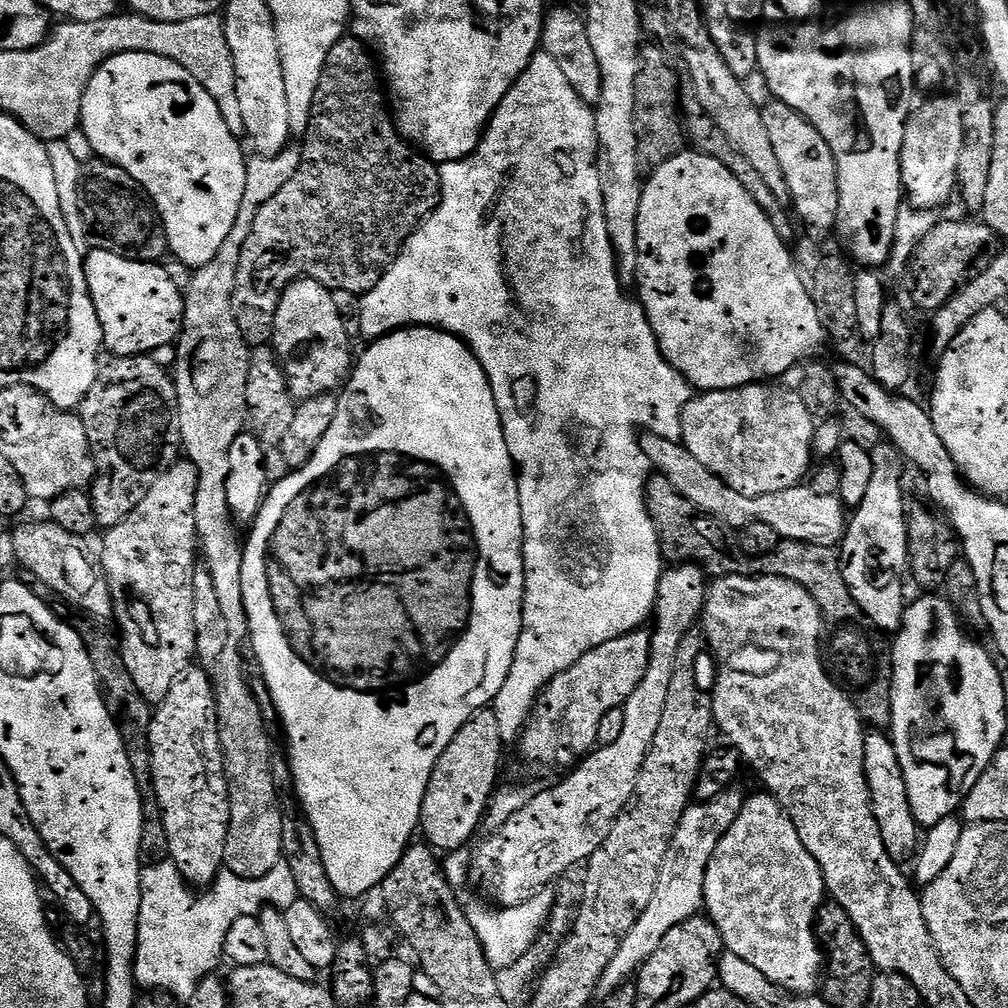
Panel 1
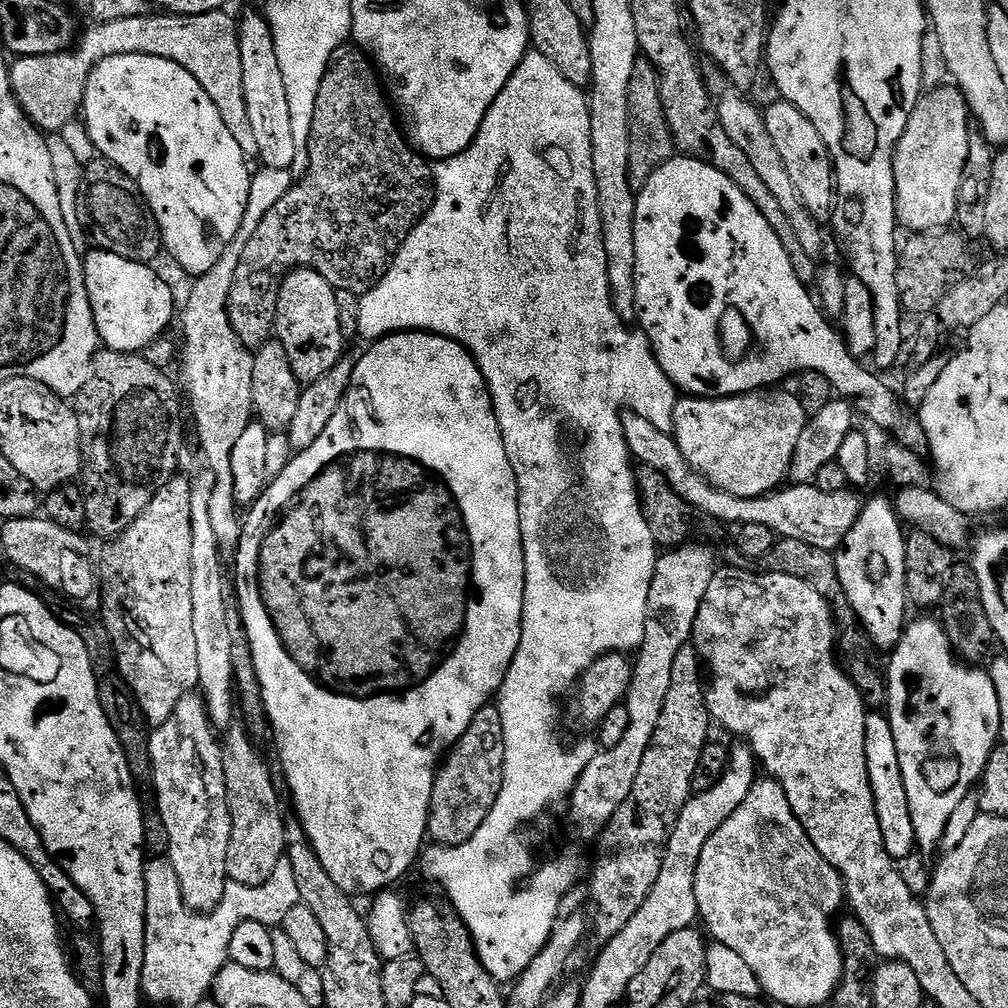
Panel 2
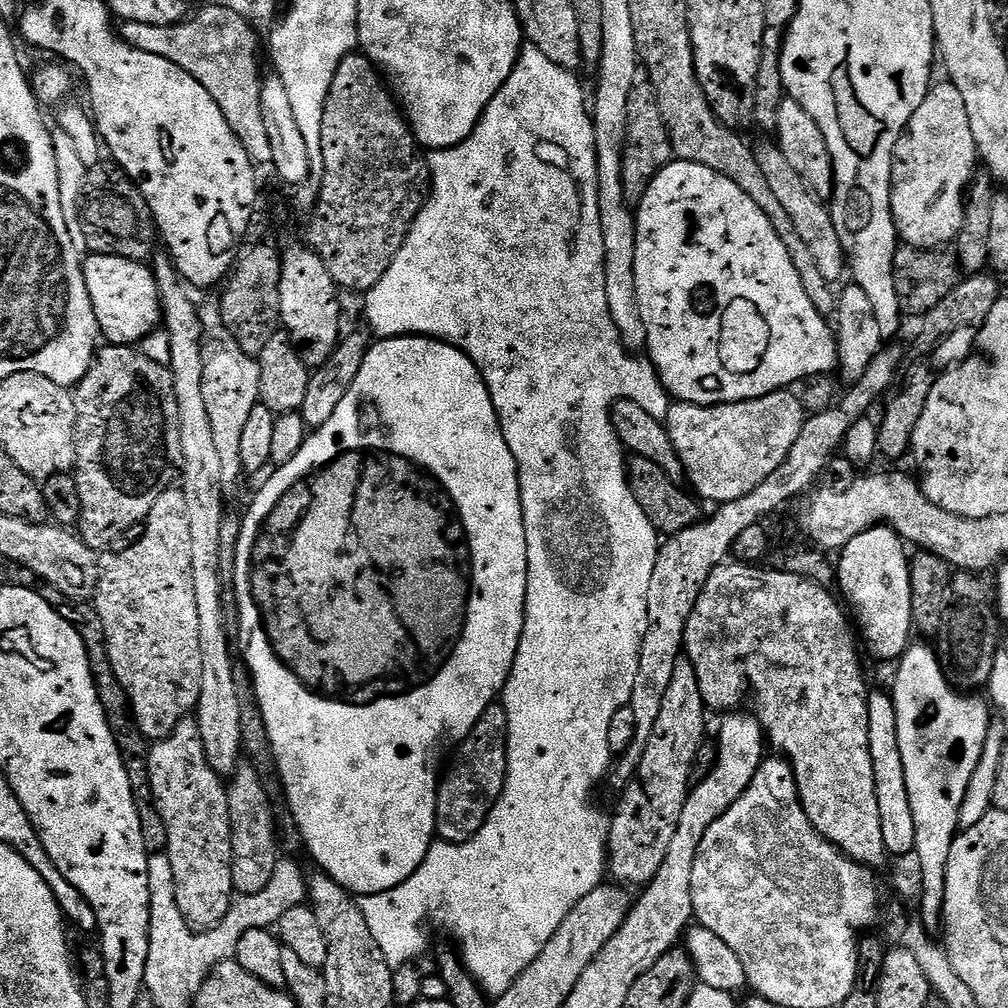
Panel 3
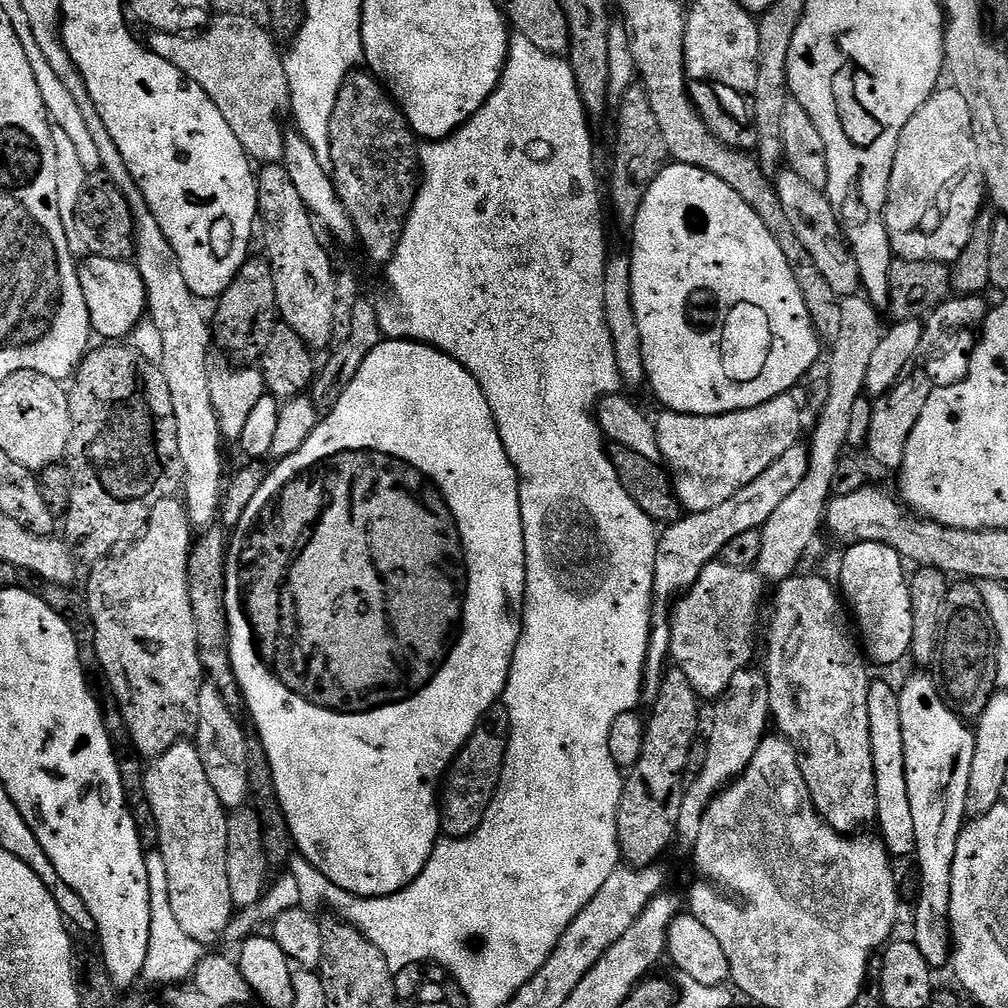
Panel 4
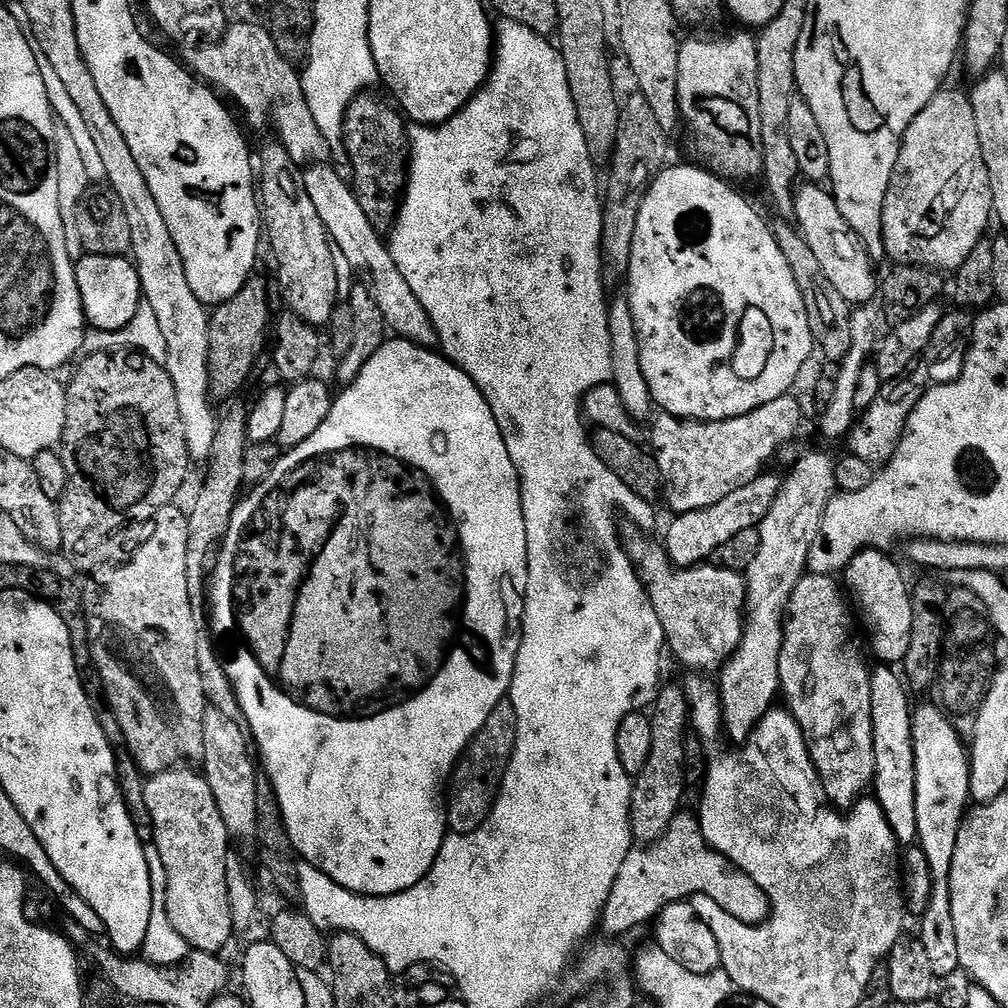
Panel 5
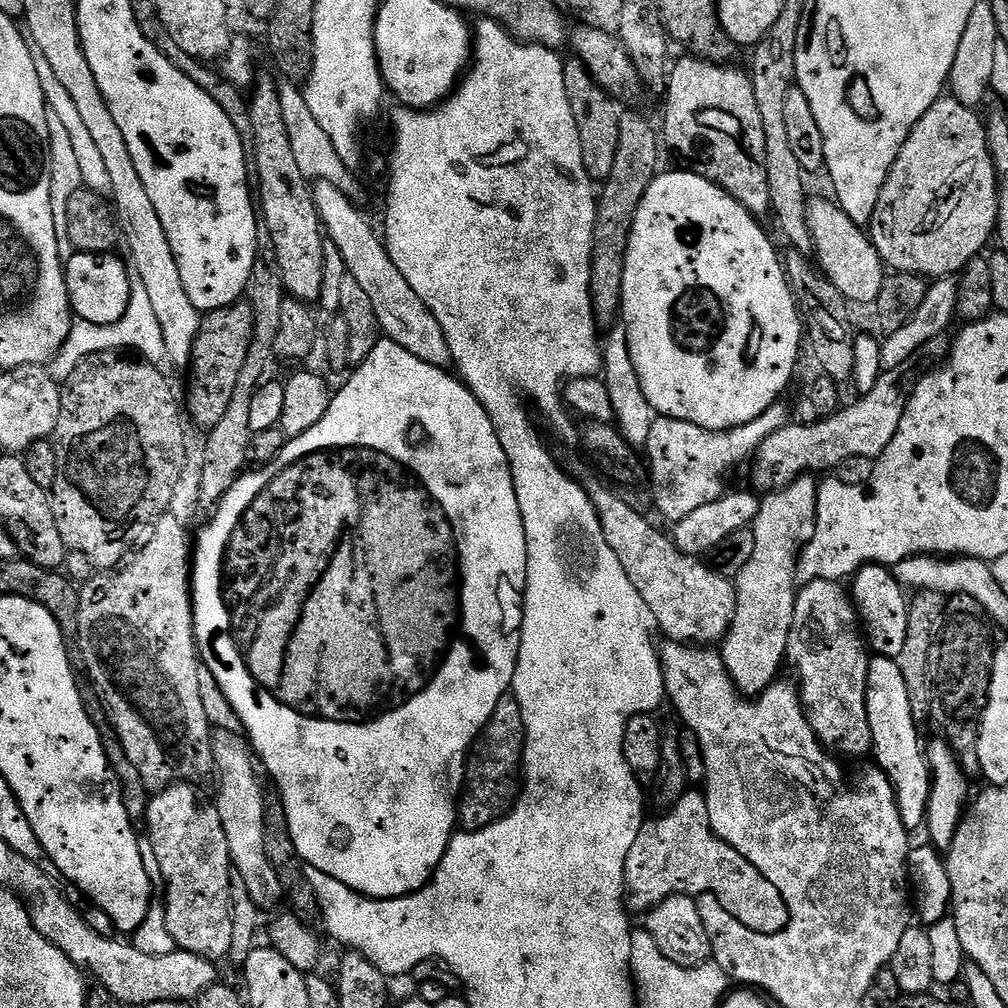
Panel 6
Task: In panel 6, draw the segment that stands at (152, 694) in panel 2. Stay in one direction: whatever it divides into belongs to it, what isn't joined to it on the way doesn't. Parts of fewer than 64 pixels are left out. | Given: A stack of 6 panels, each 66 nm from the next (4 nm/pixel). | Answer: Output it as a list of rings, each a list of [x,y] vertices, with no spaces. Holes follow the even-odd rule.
[[[165,514],[155,521],[148,545],[133,558],[132,565],[129,568],[121,567],[119,570],[100,574],[104,576],[94,577],[85,588],[81,587],[79,589],[78,634],[80,638],[78,646],[82,650],[82,658],[84,659],[83,671],[88,672],[93,686],[96,687],[97,694],[100,695],[101,702],[104,703],[105,710],[108,711],[108,720],[112,723],[112,728],[116,731],[121,746],[124,747],[121,748],[122,755],[134,765],[145,788],[153,793],[161,792],[163,788],[169,788],[171,784],[189,783],[193,786],[199,785],[199,780],[204,780],[208,775],[213,775],[216,772],[214,750],[212,749],[214,729],[206,718],[206,710],[202,710],[202,694],[198,690],[198,670],[202,666],[202,661],[200,659],[200,649],[196,647],[196,627],[192,617],[192,582],[190,579],[190,569],[194,559],[194,544],[190,536],[188,540],[187,526],[178,517],[172,515]]]

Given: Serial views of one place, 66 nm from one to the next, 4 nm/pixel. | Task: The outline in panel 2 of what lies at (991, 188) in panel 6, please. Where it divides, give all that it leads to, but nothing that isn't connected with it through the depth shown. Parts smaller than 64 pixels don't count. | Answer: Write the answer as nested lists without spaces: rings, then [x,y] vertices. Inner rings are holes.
[[[955,86],[936,88],[933,92],[925,91],[921,95],[920,101],[906,122],[902,138],[896,144],[896,153],[892,155],[896,187],[896,219],[901,229],[909,228],[907,231],[912,234],[938,232],[947,229],[955,221],[958,186],[966,166],[969,131],[968,103],[959,88]]]

